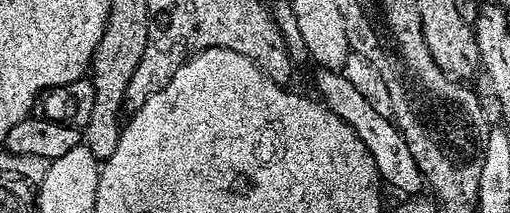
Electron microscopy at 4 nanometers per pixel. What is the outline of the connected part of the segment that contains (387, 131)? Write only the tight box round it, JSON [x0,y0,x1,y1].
[315,70,425,197]

